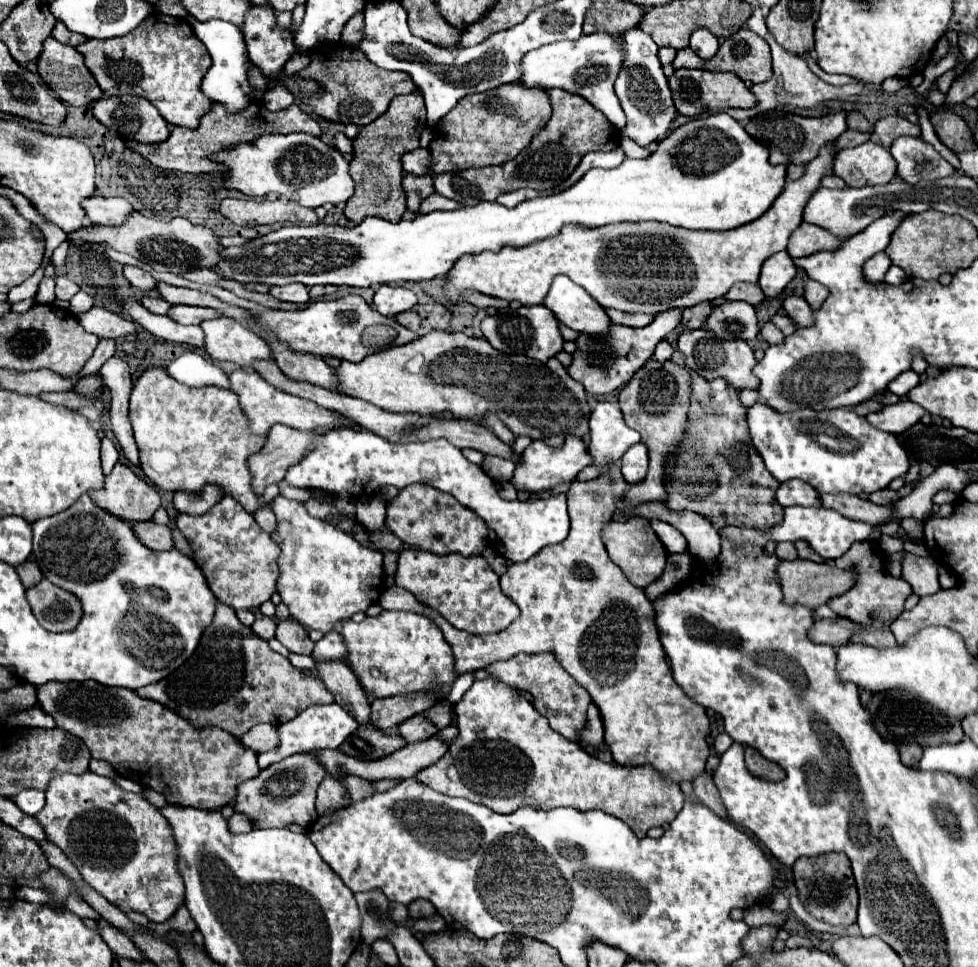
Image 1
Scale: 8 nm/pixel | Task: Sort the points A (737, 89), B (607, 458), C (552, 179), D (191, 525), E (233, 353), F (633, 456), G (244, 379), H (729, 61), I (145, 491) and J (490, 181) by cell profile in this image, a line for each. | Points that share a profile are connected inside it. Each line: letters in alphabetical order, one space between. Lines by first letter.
A
B
C J
D
E
F
G
H
I

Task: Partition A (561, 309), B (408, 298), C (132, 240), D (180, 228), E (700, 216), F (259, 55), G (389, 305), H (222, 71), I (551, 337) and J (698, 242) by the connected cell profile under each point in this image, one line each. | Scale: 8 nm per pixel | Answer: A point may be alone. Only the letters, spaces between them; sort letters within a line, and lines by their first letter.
A
B G
C D
E
F
H
I
J

